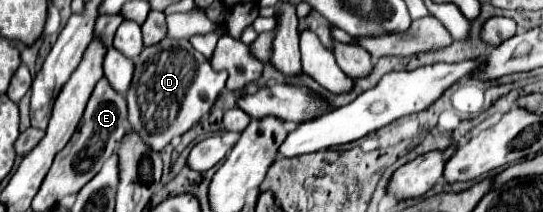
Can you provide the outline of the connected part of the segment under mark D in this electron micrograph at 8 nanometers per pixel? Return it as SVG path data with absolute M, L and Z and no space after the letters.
M165 38L157 46L143 48L135 60L135 76L127 94L131 132L139 134L153 152L161 152L175 136L191 130L211 112L225 80L227 74L215 72L187 40Z

